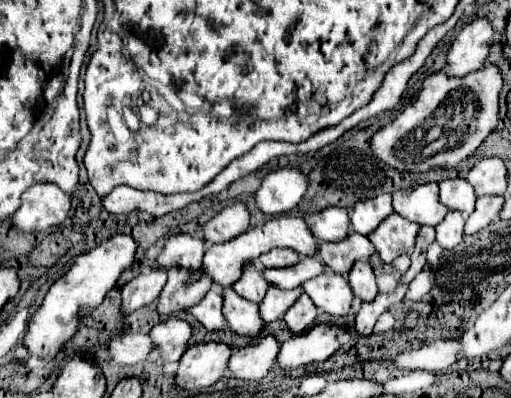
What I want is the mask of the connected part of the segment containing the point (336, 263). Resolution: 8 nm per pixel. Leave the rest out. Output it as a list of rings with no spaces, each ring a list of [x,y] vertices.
[[[351,232],[345,240],[339,242],[321,242],[317,246],[315,258],[319,258],[323,264],[327,264],[333,272],[349,272],[351,264],[355,260],[367,260],[373,254],[375,246],[367,236]]]

